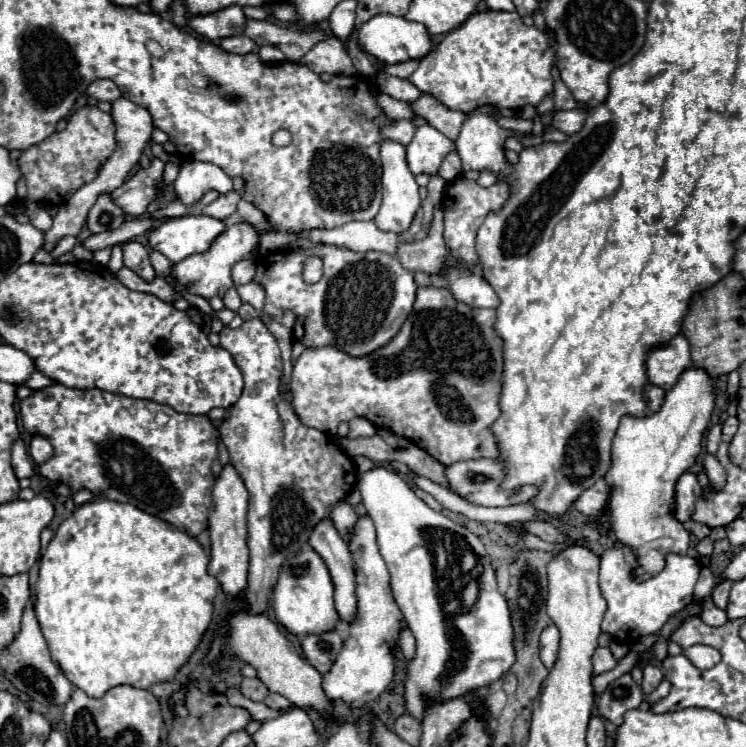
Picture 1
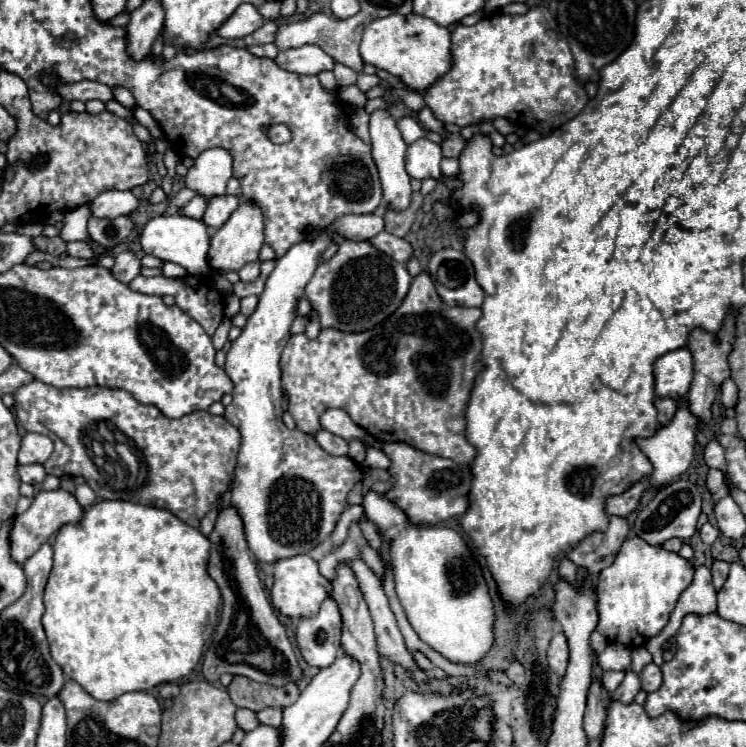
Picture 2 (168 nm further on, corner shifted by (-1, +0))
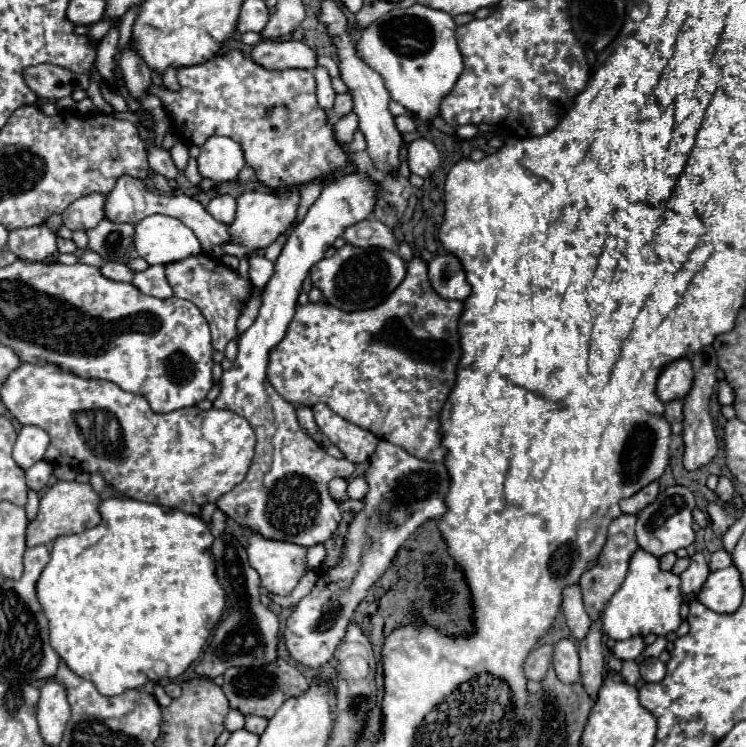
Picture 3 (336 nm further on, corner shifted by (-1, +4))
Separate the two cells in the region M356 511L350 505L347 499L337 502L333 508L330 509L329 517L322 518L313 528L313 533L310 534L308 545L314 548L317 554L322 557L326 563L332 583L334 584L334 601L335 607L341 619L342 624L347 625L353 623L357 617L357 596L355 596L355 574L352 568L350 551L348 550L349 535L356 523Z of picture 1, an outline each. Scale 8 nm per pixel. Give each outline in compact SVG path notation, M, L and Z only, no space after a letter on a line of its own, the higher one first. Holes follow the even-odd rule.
M347 499L340 500L330 509L329 517L344 541L348 543L352 526L358 518L354 507L348 503Z
M330 517L322 518L313 528L308 545L326 563L334 584L335 607L342 624L353 623L357 617L355 574L348 545L336 530Z

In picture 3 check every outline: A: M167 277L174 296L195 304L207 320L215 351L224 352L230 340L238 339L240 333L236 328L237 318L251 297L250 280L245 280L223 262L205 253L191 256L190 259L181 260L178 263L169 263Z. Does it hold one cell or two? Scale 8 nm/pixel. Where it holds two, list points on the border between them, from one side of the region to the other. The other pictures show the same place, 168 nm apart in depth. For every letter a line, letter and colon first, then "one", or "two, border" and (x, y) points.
A: one

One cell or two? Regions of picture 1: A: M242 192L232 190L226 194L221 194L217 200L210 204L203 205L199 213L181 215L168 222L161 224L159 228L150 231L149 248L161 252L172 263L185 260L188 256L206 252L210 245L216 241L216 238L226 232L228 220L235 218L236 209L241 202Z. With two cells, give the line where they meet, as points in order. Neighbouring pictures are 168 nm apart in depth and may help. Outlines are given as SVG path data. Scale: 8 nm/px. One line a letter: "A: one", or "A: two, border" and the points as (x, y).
A: two, border (199, 213), (213, 217), (227, 222)

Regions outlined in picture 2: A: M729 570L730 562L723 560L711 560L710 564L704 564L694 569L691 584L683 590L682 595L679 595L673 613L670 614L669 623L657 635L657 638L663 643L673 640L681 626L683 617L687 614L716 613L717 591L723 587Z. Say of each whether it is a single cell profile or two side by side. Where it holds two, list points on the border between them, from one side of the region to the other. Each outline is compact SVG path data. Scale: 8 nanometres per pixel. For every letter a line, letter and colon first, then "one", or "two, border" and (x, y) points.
A: two, border (709, 564), (711, 582), (716, 591)

